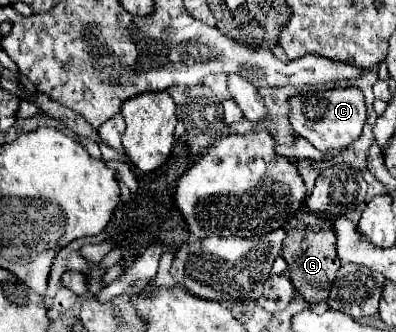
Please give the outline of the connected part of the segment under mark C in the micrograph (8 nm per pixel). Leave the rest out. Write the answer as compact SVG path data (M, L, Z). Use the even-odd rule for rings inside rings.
M334 88L324 92L302 92L288 98L290 104L290 124L296 136L306 138L322 154L330 150L342 150L350 146L366 124L364 96L358 88Z

